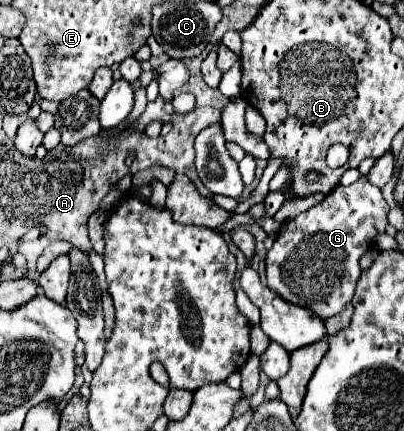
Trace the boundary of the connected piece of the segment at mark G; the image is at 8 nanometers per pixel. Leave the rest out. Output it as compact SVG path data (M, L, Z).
M366 177L348 187L340 185L322 203L282 225L266 255L268 287L292 305L312 309L320 319L338 315L352 301L356 281L362 273L358 259L386 231L388 211L380 189Z

